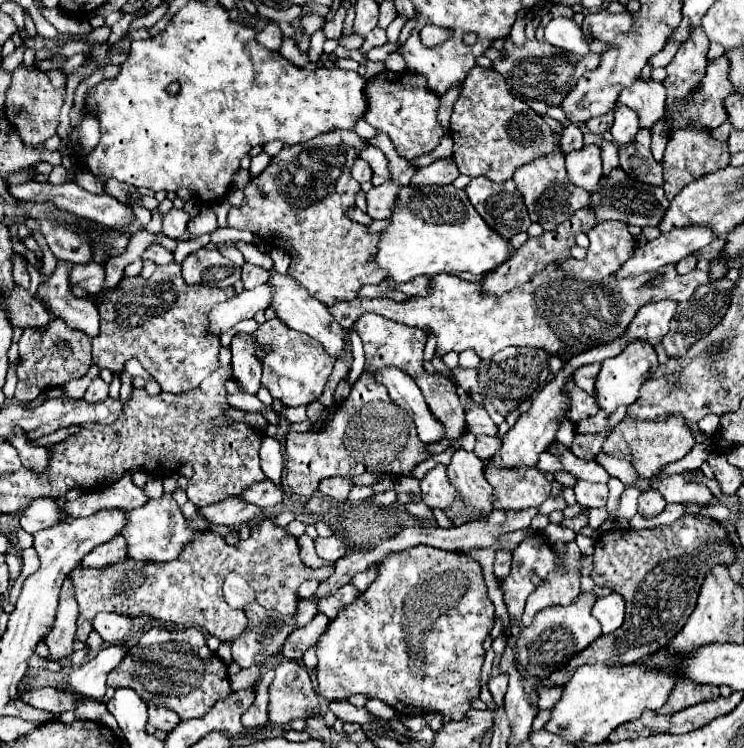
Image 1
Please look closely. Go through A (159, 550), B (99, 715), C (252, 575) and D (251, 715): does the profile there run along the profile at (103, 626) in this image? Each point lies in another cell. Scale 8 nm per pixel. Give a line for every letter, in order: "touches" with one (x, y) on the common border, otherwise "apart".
A: apart
B: apart
C: touches (111, 612)
D: apart

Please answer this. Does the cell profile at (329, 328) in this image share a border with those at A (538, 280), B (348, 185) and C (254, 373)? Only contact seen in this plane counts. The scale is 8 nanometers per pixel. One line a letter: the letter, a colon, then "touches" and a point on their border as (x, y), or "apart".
A: touches (333, 317)
B: touches (306, 290)
C: apart

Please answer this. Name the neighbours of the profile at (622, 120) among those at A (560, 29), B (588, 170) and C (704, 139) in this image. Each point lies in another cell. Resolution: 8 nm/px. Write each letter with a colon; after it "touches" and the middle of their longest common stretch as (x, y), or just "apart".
A: apart
B: apart
C: apart

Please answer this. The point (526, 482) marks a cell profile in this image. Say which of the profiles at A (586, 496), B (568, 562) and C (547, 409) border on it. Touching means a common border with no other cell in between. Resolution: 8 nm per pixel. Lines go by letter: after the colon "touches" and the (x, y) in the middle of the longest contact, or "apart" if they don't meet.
A: apart
B: apart
C: touches (510, 466)

